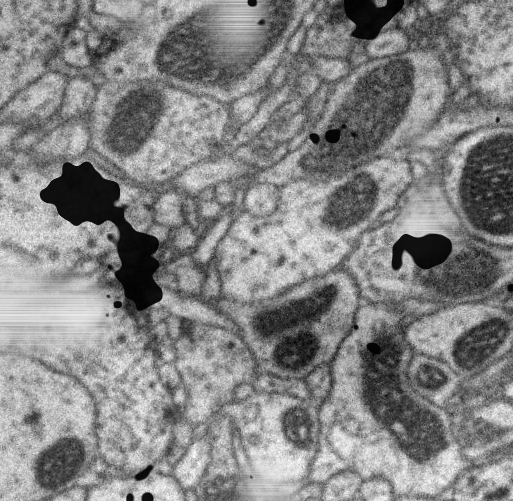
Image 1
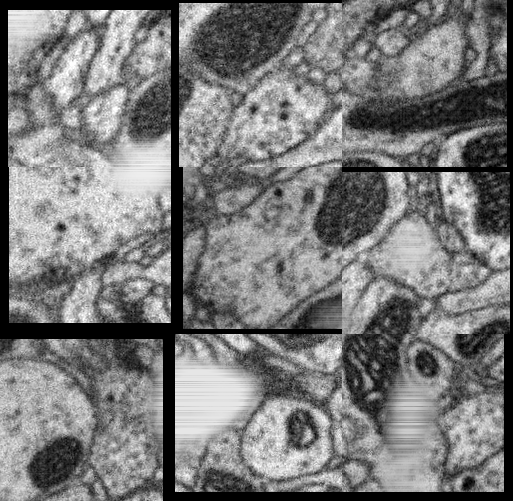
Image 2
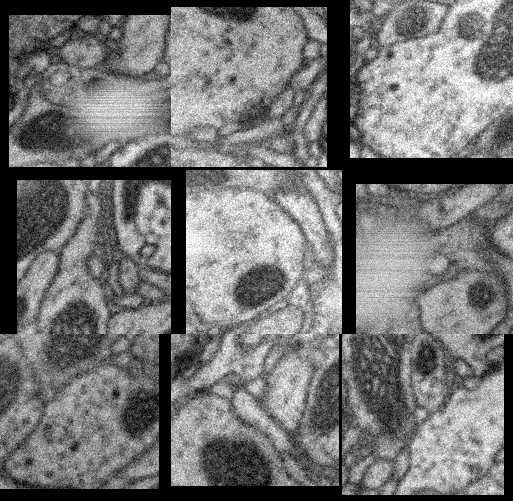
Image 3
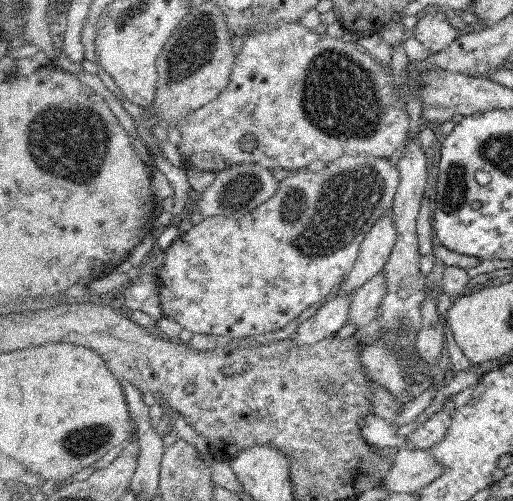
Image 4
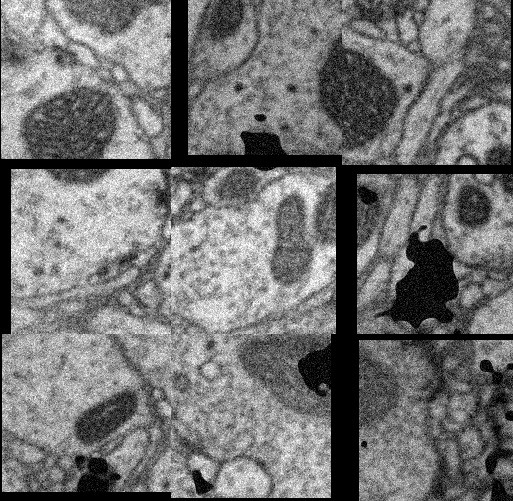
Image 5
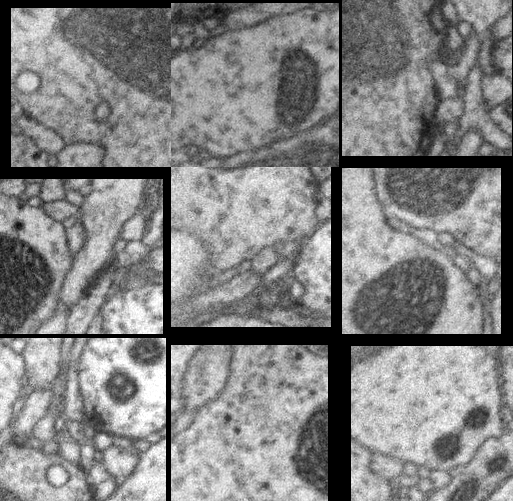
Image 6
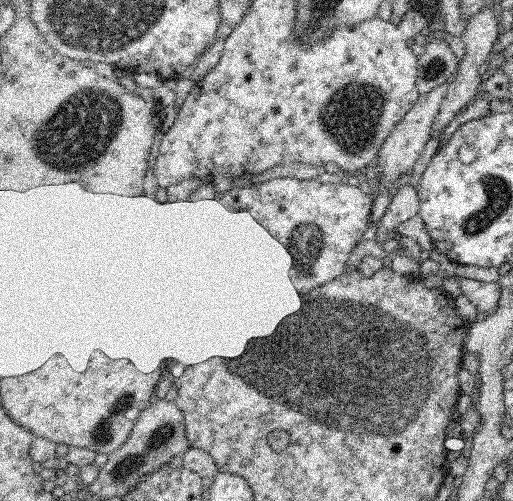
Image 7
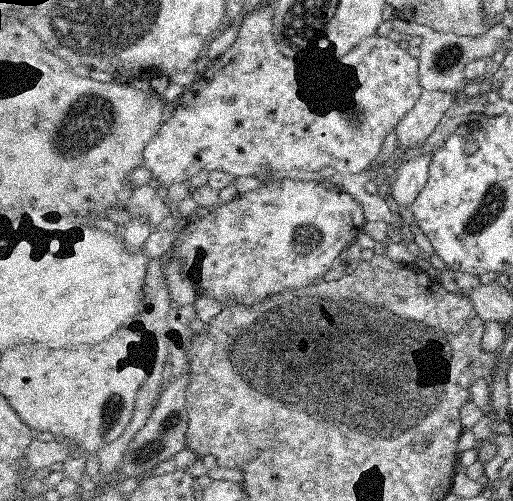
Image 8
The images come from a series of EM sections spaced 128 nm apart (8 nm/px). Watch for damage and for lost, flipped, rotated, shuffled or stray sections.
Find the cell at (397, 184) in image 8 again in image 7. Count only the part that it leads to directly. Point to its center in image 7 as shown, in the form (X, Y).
(405, 205)

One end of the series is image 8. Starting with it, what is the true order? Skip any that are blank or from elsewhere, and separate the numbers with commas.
8, 7, 6, 5, 4, 3, 2, 1

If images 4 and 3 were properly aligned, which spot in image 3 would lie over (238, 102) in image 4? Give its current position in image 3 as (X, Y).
(54, 424)

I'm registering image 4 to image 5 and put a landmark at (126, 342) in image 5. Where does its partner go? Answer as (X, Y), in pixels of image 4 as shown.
(124, 352)

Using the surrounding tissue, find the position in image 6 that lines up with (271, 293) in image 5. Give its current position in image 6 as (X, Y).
(274, 128)

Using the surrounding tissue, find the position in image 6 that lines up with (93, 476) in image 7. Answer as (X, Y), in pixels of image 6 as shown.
(443, 488)

